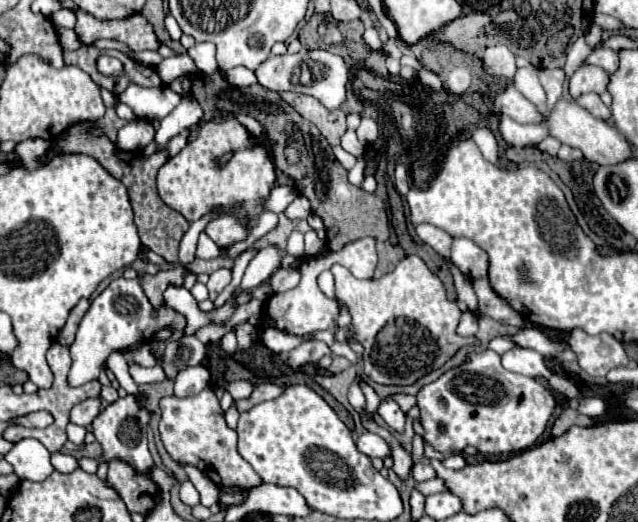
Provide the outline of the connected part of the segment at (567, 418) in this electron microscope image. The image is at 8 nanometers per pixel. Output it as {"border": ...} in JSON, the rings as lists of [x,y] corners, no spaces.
{"border":[[[565,409],[559,417],[557,417],[557,421],[553,423],[553,429],[551,429],[551,435],[553,437],[559,437],[559,435],[563,435],[571,425],[579,425],[579,427],[591,427],[595,423],[595,419],[593,417],[589,417],[589,415],[583,415],[583,413],[579,413],[577,409]]]}

